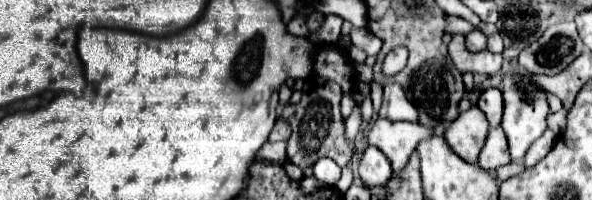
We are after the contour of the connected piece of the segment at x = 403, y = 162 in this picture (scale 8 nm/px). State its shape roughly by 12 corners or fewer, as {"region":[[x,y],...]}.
{"region":[[378,117],[368,143],[398,175],[420,139],[443,136],[443,122],[392,123]]}

